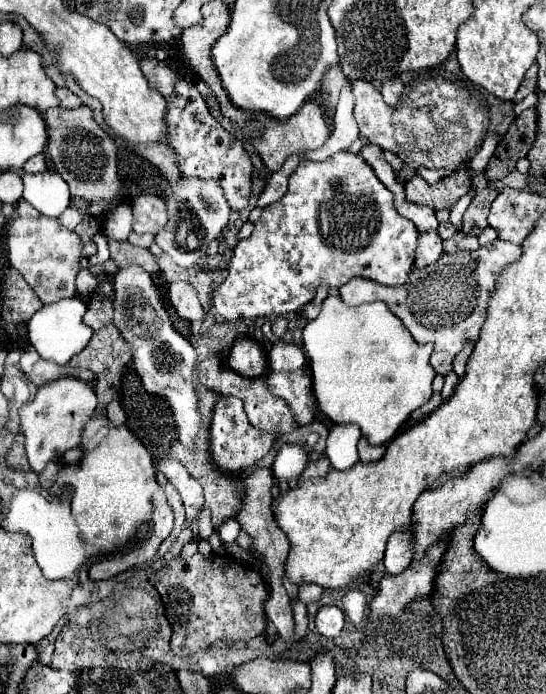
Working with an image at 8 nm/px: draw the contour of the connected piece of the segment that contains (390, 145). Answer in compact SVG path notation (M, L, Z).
M451 52L447 62L441 66L405 72L403 80L405 94L397 106L387 106L381 98L381 92L371 82L351 82L355 94L355 120L361 134L371 144L377 144L381 150L395 152L403 162L411 160L413 170L429 184L434 184L453 170L463 168L481 148L489 122L487 108L481 104L479 92L463 76L455 52Z

